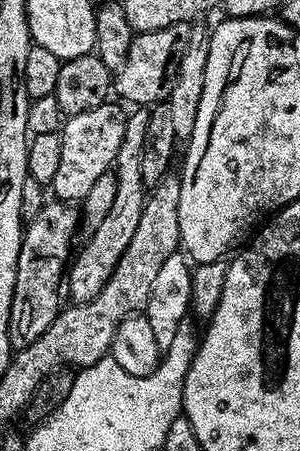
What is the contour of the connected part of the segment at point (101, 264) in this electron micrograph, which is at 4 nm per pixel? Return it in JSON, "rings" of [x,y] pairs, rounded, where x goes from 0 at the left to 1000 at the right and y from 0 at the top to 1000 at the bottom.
{"rings":[[[463,235],[427,255],[417,279],[417,306],[410,308],[410,330],[390,341],[377,379],[387,390],[390,430],[377,446],[377,457],[363,463],[363,475],[337,488],[317,512],[297,523],[293,541],[260,559],[233,579],[230,601],[220,605],[217,647],[237,654],[237,674],[280,674],[310,661],[363,625],[417,545],[430,545],[430,528],[443,528],[443,510],[457,510],[457,492],[470,483],[470,466],[483,441],[483,417],[477,426],[477,379],[480,366],[470,361],[467,330],[450,330],[450,317],[487,313],[497,299],[497,277],[503,251],[487,237]]]}

